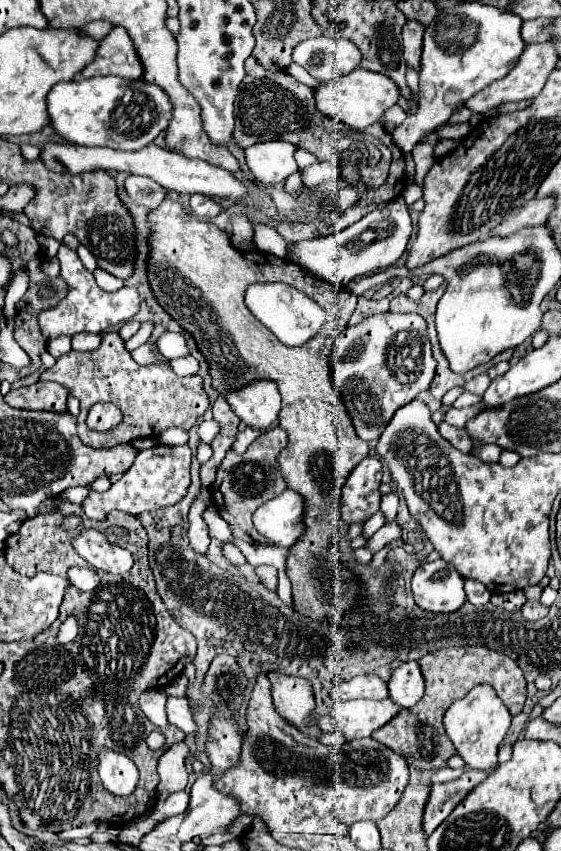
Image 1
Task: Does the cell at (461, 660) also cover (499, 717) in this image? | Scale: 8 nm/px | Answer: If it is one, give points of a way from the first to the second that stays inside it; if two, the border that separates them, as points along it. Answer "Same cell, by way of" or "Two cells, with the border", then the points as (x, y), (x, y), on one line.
Two cells, with the border (447, 710), (454, 702), (464, 698), (472, 688), (478, 687), (478, 684), (489, 684), (496, 691), (498, 698), (508, 707), (508, 712), (513, 717)

